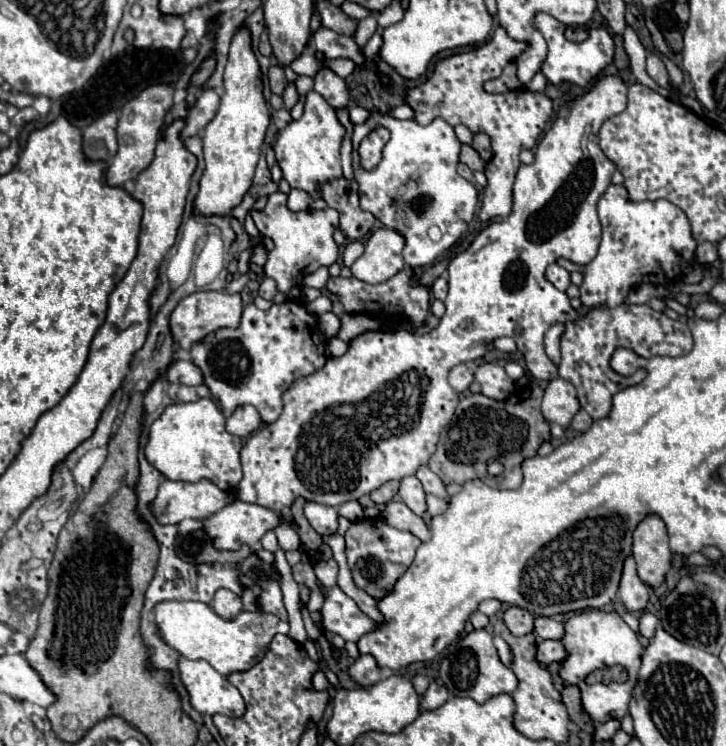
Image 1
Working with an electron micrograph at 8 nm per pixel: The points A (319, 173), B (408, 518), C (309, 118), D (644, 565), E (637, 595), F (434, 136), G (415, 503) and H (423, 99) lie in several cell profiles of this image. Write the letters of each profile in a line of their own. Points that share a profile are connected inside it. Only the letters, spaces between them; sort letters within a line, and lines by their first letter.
A C
B
D
E
F
G
H

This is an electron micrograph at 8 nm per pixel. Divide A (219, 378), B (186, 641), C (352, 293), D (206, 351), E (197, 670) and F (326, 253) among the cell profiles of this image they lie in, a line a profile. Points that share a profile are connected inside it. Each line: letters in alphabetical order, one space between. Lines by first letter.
A D
B
C
E
F

